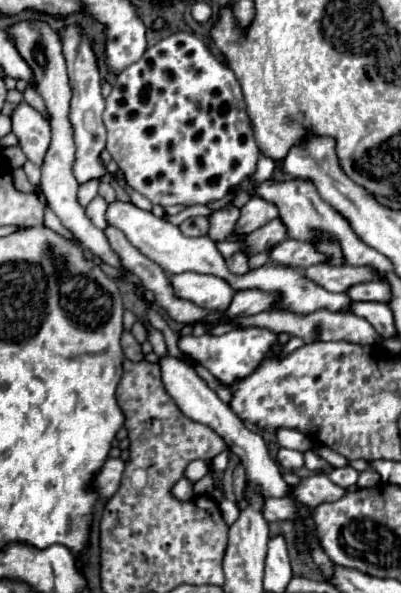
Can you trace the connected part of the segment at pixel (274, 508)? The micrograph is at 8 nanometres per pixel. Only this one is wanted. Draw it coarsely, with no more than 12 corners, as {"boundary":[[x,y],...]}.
{"boundary":[[266,498],[262,514],[268,522],[294,520],[290,498]]}

